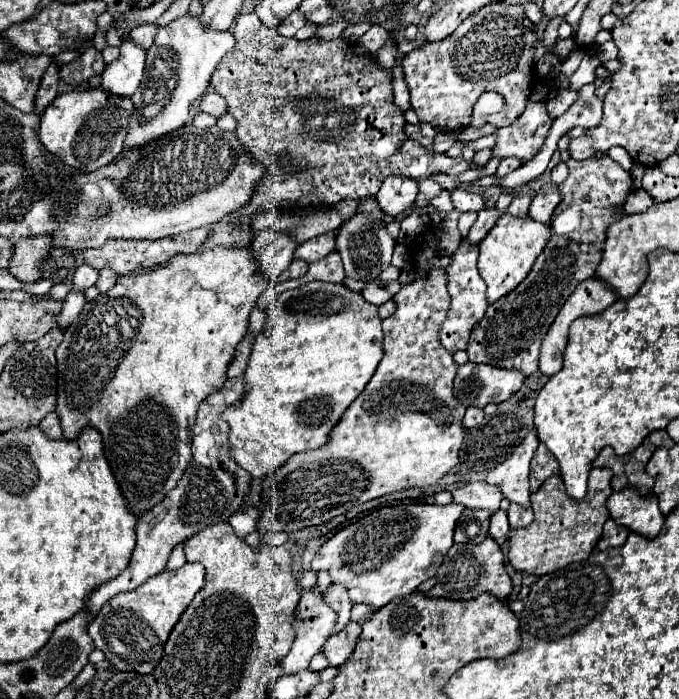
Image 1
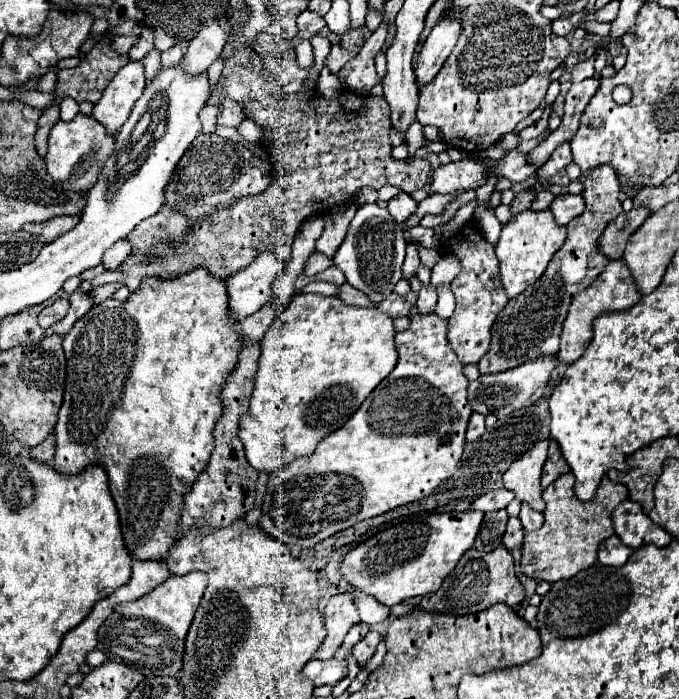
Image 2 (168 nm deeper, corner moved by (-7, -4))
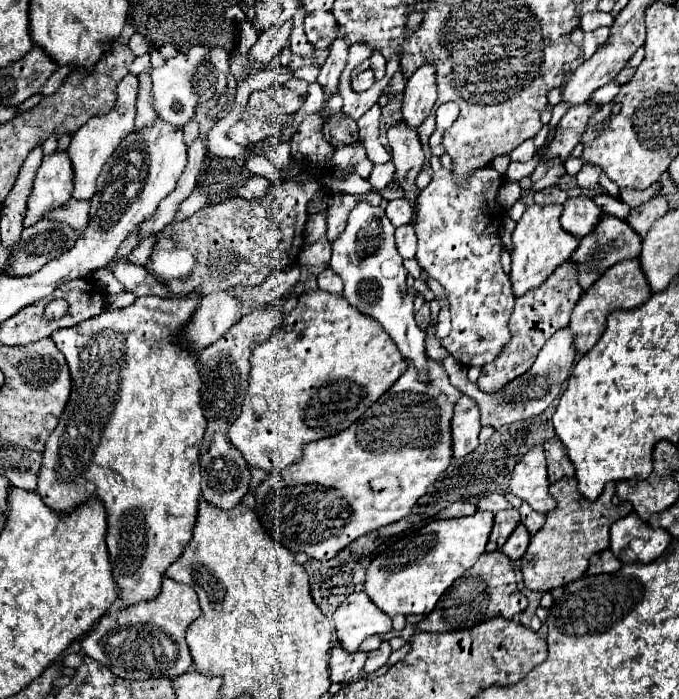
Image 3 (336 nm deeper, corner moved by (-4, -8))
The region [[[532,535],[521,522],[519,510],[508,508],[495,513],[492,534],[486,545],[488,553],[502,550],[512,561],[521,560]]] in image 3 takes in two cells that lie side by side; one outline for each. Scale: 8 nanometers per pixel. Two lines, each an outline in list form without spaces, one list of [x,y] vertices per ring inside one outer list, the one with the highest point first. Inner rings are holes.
[[[508,508],[495,513],[492,534],[486,545],[486,551],[490,553],[502,550],[502,546],[508,542],[520,522],[521,515],[517,509]]]
[[[520,522],[520,525],[517,525],[508,542],[502,546],[502,552],[512,561],[521,560],[521,557],[528,550],[528,545],[532,537],[526,526]]]

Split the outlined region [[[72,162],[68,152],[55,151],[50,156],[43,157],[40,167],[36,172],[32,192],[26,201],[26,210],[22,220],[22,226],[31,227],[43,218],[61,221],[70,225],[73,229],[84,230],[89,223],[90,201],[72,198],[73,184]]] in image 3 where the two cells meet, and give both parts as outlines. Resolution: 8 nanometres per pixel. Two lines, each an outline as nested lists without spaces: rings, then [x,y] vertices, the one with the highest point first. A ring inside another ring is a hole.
[[[55,151],[43,157],[36,172],[32,192],[26,201],[26,210],[22,226],[31,227],[45,218],[47,212],[57,209],[72,198],[73,184],[72,162],[68,152]]]
[[[70,198],[65,205],[52,209],[45,214],[45,219],[61,221],[70,225],[73,229],[84,230],[89,223],[89,200],[79,200]]]

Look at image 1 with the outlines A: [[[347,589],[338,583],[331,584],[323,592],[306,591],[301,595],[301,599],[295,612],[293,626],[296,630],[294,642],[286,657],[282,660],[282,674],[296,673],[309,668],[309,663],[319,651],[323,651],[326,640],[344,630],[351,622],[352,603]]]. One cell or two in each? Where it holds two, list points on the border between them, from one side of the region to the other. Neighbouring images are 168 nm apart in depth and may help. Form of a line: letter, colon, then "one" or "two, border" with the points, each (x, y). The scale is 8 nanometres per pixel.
A: two, border (321, 592), (325, 602), (336, 614), (334, 626), (326, 636), (327, 638)

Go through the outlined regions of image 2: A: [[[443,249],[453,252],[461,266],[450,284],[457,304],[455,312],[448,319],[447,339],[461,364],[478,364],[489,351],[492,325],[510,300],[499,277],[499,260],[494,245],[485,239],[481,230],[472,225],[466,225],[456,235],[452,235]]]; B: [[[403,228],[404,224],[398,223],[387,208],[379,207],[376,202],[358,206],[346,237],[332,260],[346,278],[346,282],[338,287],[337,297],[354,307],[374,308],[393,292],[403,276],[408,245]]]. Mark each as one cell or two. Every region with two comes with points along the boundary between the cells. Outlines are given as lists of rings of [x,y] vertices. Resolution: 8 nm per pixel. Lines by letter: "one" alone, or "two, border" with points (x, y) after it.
A: one
B: two, border (346, 282), (361, 291), (375, 305)

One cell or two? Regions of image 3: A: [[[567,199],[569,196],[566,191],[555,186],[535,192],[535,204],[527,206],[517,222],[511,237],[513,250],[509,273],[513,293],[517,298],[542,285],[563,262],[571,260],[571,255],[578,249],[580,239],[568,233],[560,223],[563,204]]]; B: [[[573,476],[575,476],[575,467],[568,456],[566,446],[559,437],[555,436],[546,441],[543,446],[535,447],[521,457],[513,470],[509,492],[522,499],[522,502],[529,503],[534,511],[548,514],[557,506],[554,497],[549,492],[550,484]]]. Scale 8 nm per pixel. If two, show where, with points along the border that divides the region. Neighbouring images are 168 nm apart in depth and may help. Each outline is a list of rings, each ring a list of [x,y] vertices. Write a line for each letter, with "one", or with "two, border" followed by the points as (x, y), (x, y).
A: two, border (535, 204), (559, 203), (562, 205)
B: two, border (543, 446), (547, 476), (550, 483)

